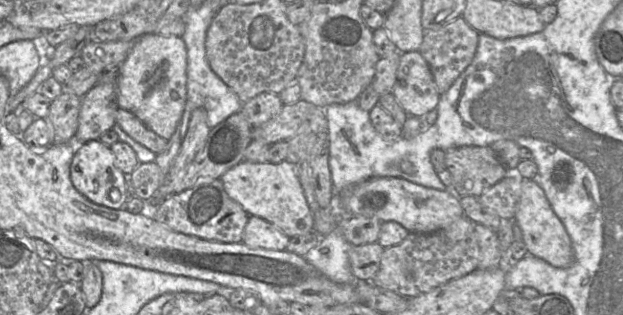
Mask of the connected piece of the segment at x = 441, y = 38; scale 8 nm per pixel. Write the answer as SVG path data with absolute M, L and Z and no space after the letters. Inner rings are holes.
M461 16L441 26L424 32L419 52L427 62L440 94L445 93L472 62L478 47L479 33Z

